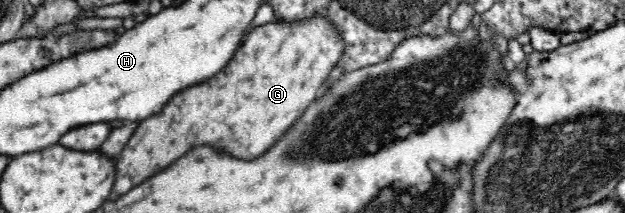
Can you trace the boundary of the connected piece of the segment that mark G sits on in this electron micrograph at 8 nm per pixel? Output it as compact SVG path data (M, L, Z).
M313 16L294 22L274 20L253 27L242 40L231 61L219 73L207 81L175 93L159 113L138 122L134 135L129 138L121 157L117 159L117 181L113 193L115 195L127 193L153 173L159 173L161 169L183 157L187 149L195 145L209 143L215 145L219 151L225 151L236 159L245 161L253 161L257 156L267 153L277 141L281 141L281 137L287 133L307 106L316 100L321 85L327 81L331 69L343 55L343 49L345 40L325 16Z

